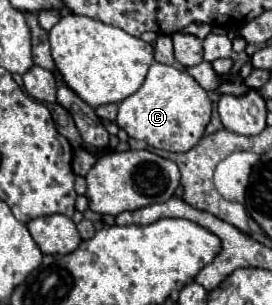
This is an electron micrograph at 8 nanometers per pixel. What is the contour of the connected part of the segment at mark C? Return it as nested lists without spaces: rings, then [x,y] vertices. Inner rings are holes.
[[[153,62],[143,86],[119,104],[117,124],[135,140],[169,152],[191,150],[203,136],[211,120],[213,104],[207,92],[181,68]]]

